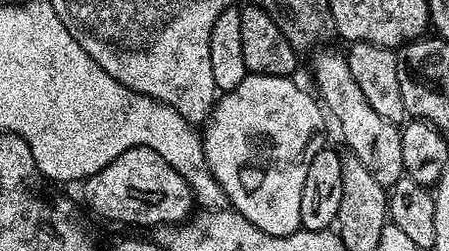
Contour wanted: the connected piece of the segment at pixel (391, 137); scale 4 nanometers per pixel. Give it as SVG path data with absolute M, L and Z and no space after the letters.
M319 49L314 58L314 86L317 97L325 113L334 117L342 138L347 142L349 153L355 154L376 176L381 186L391 188L404 177L402 165L404 156L400 156L400 130L393 122L384 120L360 92L360 84L352 80L352 68L348 68L345 53L333 54L330 50Z

